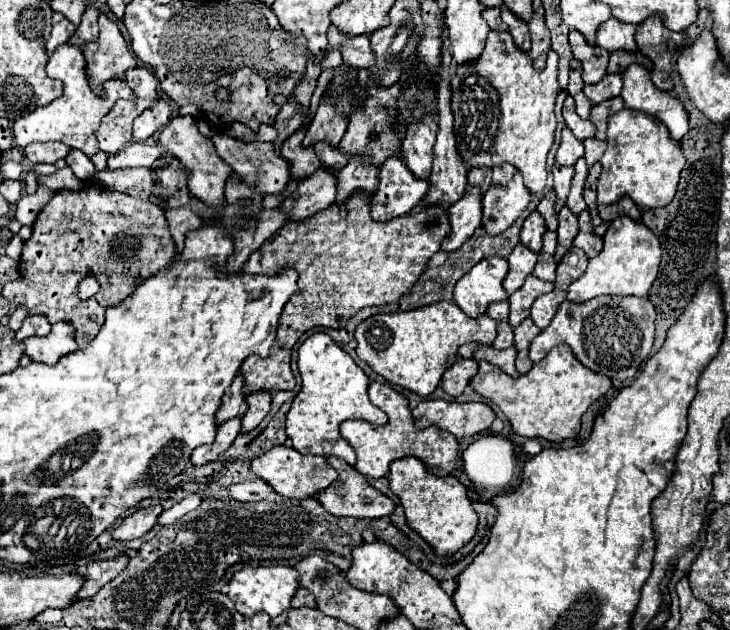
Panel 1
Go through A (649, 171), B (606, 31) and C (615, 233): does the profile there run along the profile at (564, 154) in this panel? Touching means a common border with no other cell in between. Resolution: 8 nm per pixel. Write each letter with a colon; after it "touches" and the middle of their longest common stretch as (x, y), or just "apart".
A: apart
B: apart
C: apart

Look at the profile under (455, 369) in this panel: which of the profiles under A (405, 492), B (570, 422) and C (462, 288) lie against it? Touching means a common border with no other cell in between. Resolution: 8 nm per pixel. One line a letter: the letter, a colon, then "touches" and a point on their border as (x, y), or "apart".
A: apart
B: touches (475, 373)
C: apart

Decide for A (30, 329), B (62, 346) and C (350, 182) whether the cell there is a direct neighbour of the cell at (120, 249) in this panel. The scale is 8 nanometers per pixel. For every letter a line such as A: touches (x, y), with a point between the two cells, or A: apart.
A: touches (43, 314)
B: touches (74, 329)
C: apart

